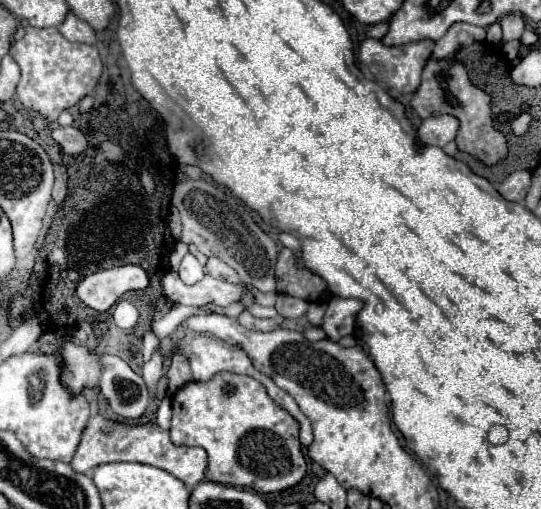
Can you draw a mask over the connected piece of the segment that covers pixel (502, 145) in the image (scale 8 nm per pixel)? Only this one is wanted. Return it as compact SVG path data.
M430 59L422 73L422 85L412 97L412 107L418 111L422 119L430 115L444 115L444 113L458 117L460 119L460 131L456 137L458 149L470 153L482 163L494 165L502 157L506 157L506 149L508 149L506 137L494 127L490 95L470 81L464 63L456 59Z

